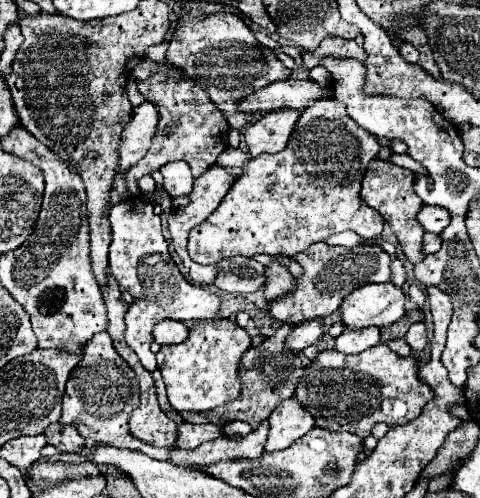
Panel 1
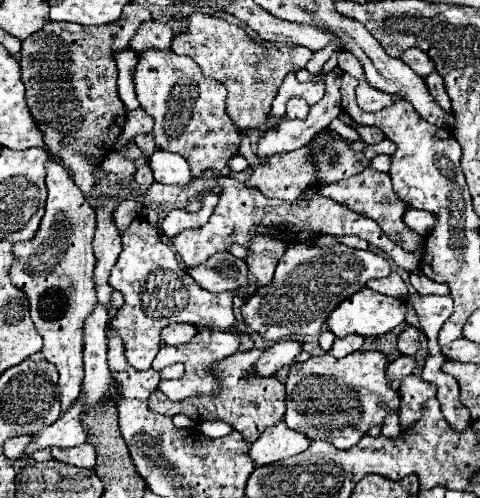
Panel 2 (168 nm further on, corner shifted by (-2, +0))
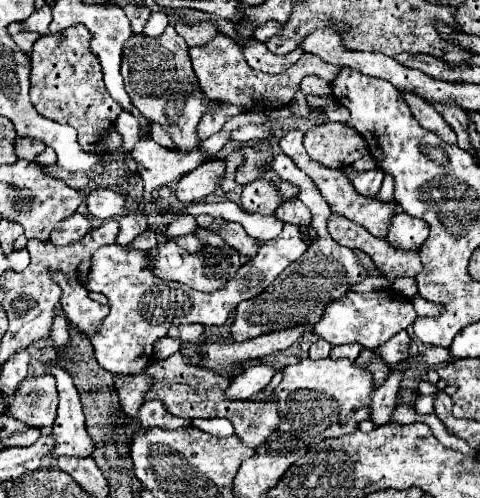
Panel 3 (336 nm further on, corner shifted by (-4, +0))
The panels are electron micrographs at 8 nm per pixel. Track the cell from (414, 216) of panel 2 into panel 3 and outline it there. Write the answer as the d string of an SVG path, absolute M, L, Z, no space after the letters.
M396 214L390 228L388 228L388 242L394 248L404 250L418 250L424 240L428 238L428 224L420 218L414 218L410 214Z

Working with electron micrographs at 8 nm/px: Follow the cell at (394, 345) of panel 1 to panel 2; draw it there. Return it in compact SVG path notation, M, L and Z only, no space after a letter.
M400 356L400 358L396 358L396 360L388 366L388 384L400 382L400 380L406 378L408 374L412 374L414 368L416 368L414 358L410 358L410 356Z

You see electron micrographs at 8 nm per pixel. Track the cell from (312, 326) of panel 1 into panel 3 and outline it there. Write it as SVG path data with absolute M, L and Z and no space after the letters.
M262 360L260 364L246 368L230 384L228 396L232 396L234 400L236 398L254 398L260 390L264 390L270 384L274 372L276 372L276 366L270 364L268 360Z

